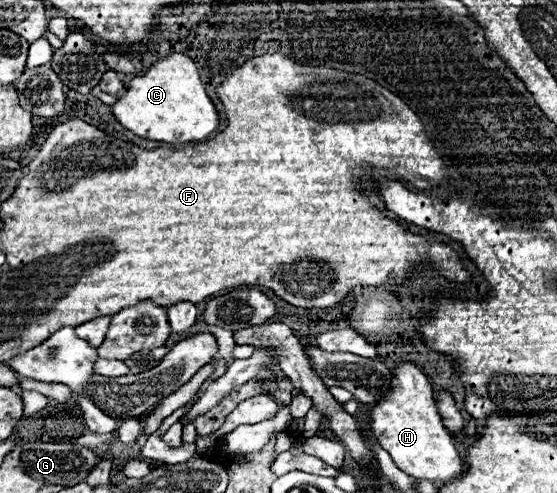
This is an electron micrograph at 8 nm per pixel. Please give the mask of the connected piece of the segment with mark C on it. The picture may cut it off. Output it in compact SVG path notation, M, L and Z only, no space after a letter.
M172 53L154 63L144 75L136 75L126 93L112 105L112 111L138 137L164 143L204 141L220 125L218 109L202 85L196 63L182 53Z

